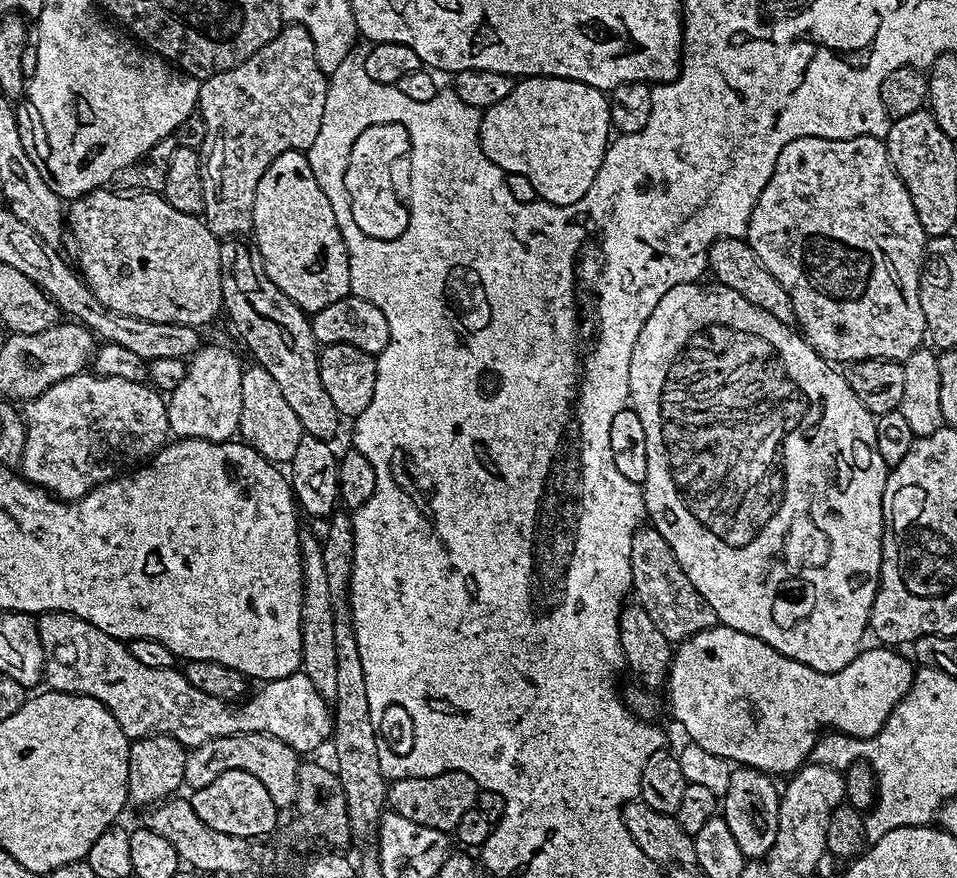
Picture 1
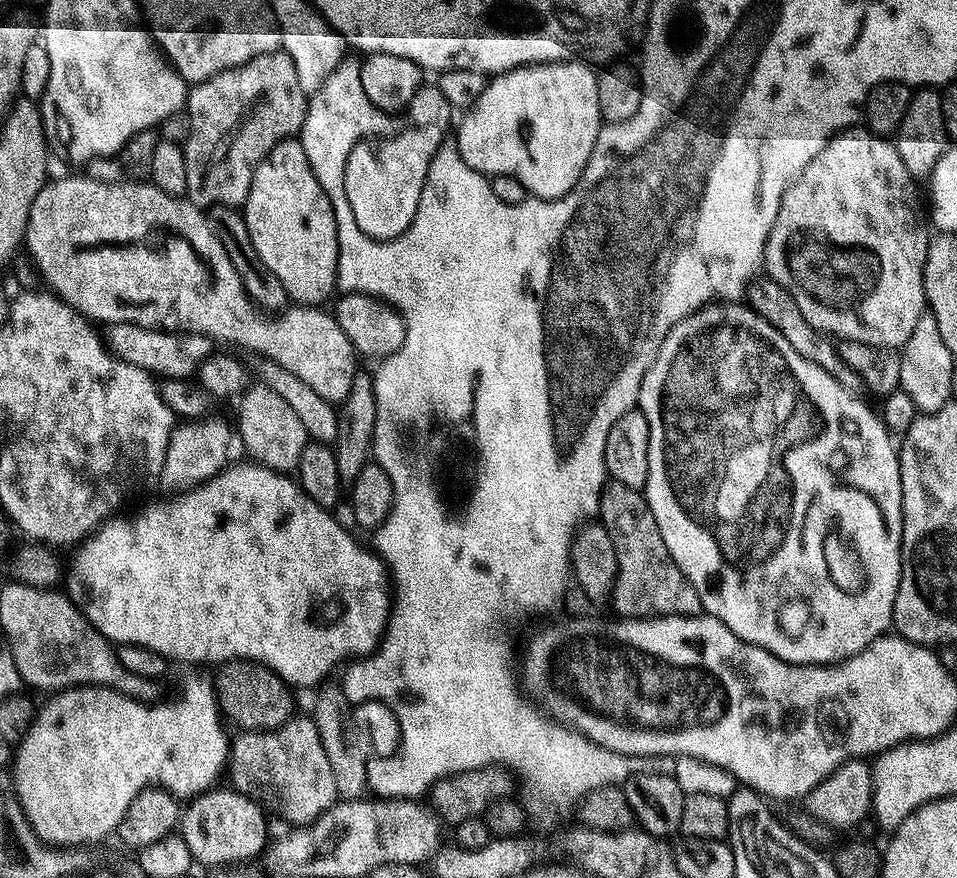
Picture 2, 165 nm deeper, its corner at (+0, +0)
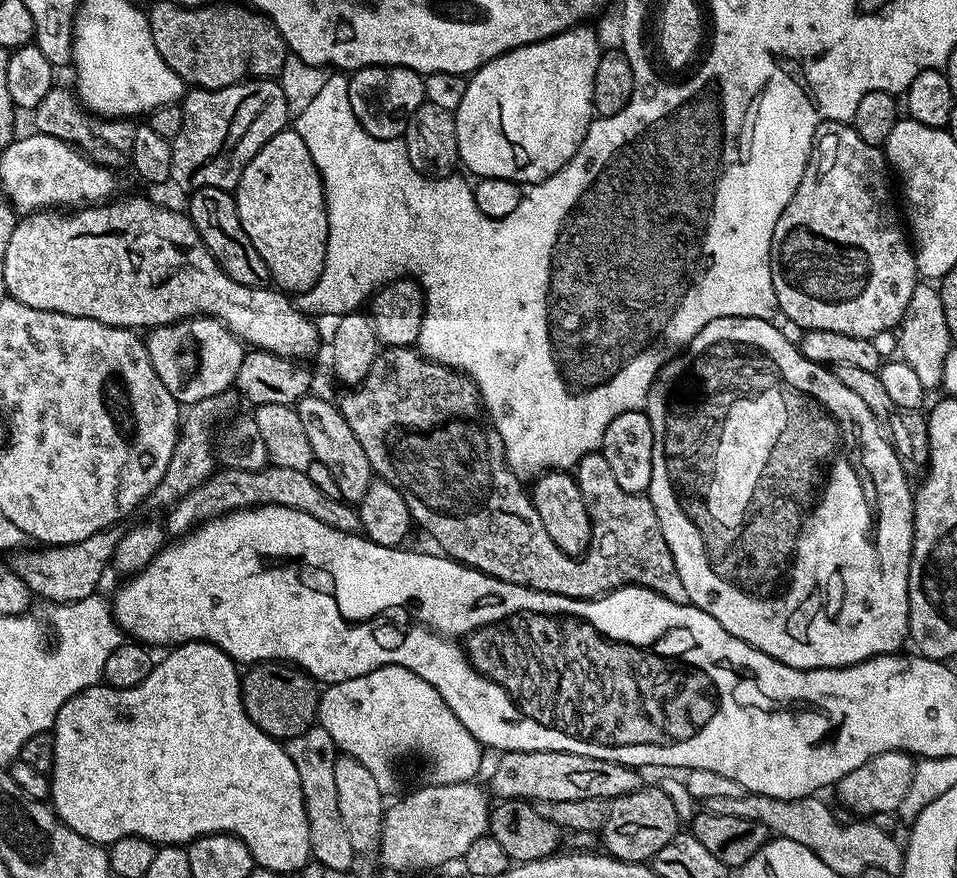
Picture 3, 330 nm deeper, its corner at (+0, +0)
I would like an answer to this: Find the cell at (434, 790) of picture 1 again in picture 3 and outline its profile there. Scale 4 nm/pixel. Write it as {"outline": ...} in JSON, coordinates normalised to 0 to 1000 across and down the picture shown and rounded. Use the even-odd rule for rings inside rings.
{"outline":[[[562,854],[528,856],[521,864],[522,871],[514,879],[512,902],[522,911],[601,913],[607,909],[625,909],[638,913],[671,895],[670,880],[666,876],[629,863],[617,863],[612,859]]]}

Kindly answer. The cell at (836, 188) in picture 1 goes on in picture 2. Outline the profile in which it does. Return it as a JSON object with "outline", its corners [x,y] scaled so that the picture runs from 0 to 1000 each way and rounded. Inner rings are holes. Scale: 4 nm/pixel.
{"outline":[[[883,148],[865,159],[863,166],[859,166],[859,171],[851,175],[851,185],[846,185],[842,194],[838,194],[838,198],[821,216],[798,281],[798,305],[801,313],[806,314],[809,321],[813,321],[813,326],[825,330],[825,339],[830,339],[834,353],[838,353],[842,367],[846,367],[851,376],[875,388],[891,387],[905,390],[909,394],[939,399],[945,395],[959,368],[959,362],[968,353],[966,304],[972,264],[968,255],[966,261],[966,255],[961,252],[961,232],[957,229],[957,214],[953,211],[956,210],[955,202],[947,194],[947,189],[943,189],[943,180],[938,180],[935,163],[923,155],[912,155],[906,148],[894,149],[899,148]]]}

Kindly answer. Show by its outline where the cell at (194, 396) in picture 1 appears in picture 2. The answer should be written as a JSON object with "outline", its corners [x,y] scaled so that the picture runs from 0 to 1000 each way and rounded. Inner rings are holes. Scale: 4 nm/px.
{"outline":[[[222,477],[193,478],[181,486],[165,543],[165,551],[172,556],[172,562],[187,563],[206,556],[228,541],[239,527],[238,514],[242,510],[242,501],[245,506],[243,484],[241,487],[234,478]]]}

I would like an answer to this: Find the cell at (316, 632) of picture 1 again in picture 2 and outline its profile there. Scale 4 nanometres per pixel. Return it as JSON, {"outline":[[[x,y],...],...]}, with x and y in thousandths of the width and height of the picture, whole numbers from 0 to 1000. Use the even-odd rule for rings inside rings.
{"outline":[[[340,778],[329,789],[330,803],[324,808],[324,814],[332,827],[336,851],[341,854],[341,863],[349,880],[352,908],[355,911],[375,911],[386,901],[382,854],[379,841],[369,830],[369,803],[362,795],[358,782],[354,778],[347,778]]]}

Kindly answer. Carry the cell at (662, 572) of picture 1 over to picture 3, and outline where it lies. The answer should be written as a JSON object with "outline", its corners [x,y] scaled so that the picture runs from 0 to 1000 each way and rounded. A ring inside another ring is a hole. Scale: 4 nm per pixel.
{"outline":[[[402,395],[381,433],[359,448],[361,451],[353,456],[354,467],[378,506],[390,539],[396,546],[408,549],[408,554],[424,567],[432,593],[451,609],[452,617],[460,623],[457,625],[463,632],[525,663],[601,683],[621,683],[656,665],[665,665],[668,670],[683,672],[700,686],[719,687],[717,666],[708,655],[700,622],[696,622],[696,613],[680,569],[676,564],[655,560],[646,554],[630,514],[612,517],[600,534],[617,585],[619,612],[609,633],[594,633],[583,626],[583,622],[579,622],[579,613],[571,608],[571,599],[566,599],[566,590],[562,590],[562,581],[558,581],[555,564],[549,552],[548,556],[543,552],[546,551],[544,543],[531,528],[520,490],[497,478],[468,478],[468,474],[484,472],[481,456],[498,454],[497,438],[485,425],[444,410],[434,395]]]}

